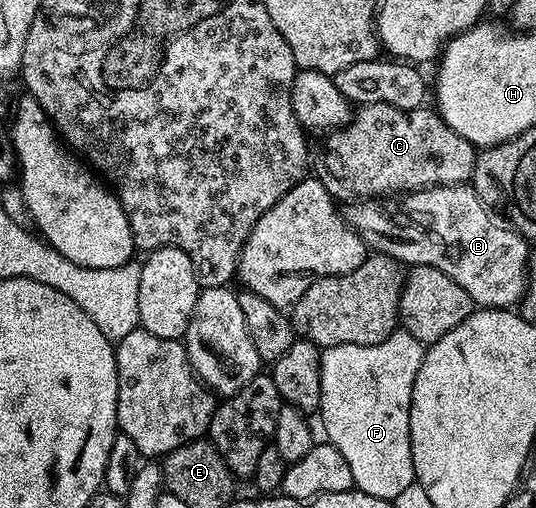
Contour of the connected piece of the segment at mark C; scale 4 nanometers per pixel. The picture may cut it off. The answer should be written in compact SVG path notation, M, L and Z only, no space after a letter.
M388 103L361 106L353 114L349 125L331 132L330 149L338 157L346 172L346 185L358 199L390 199L395 195L414 193L418 189L431 189L437 185L460 185L474 176L476 147L468 143L433 108L397 109Z

